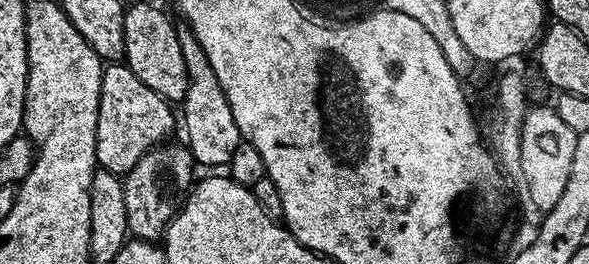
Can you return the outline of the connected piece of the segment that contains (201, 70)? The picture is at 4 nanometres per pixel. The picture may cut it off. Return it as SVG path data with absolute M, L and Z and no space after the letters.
M188 25L178 27L180 53L184 53L184 65L188 73L188 89L186 96L180 100L180 123L186 126L185 146L194 154L195 164L202 163L206 169L218 169L224 161L230 160L232 153L244 141L240 129L236 125L236 117L232 117L232 109L228 105L228 97L216 77L216 69L212 69L212 61L208 61L208 53L196 41L194 31Z

